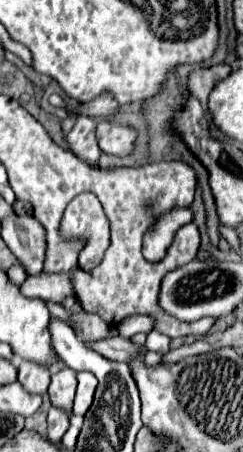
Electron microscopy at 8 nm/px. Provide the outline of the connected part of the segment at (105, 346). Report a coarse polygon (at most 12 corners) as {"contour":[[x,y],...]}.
{"contour":[[120,335],[92,341],[90,347],[110,361],[128,363],[146,351]]}

